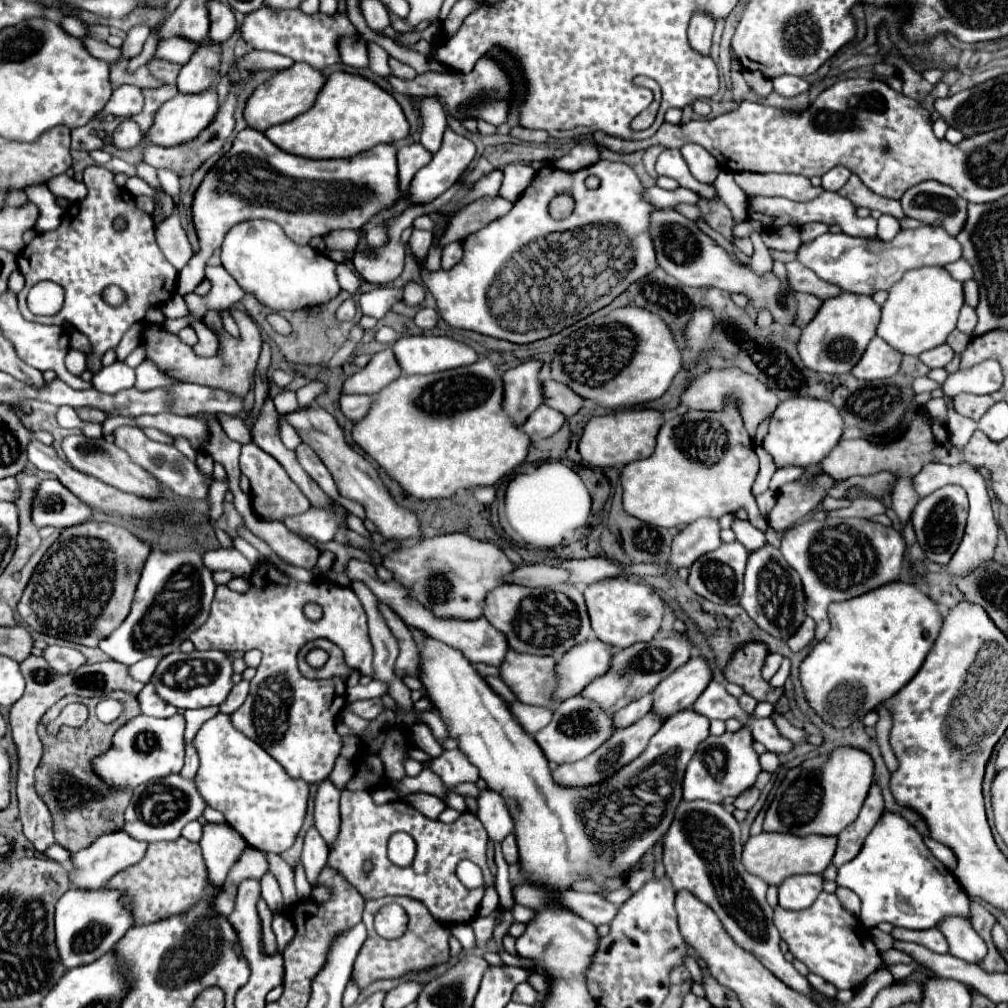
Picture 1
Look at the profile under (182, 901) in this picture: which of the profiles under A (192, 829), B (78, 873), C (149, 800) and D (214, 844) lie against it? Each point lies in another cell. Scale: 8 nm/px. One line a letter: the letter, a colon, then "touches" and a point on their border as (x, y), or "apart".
A: touches (189, 839)
B: touches (127, 867)
C: touches (165, 840)
D: touches (206, 867)

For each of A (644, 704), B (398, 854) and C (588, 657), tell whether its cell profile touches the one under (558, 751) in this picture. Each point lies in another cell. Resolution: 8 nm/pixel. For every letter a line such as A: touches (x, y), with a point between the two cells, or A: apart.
A: touches (611, 722)
B: apart
C: touches (570, 697)

